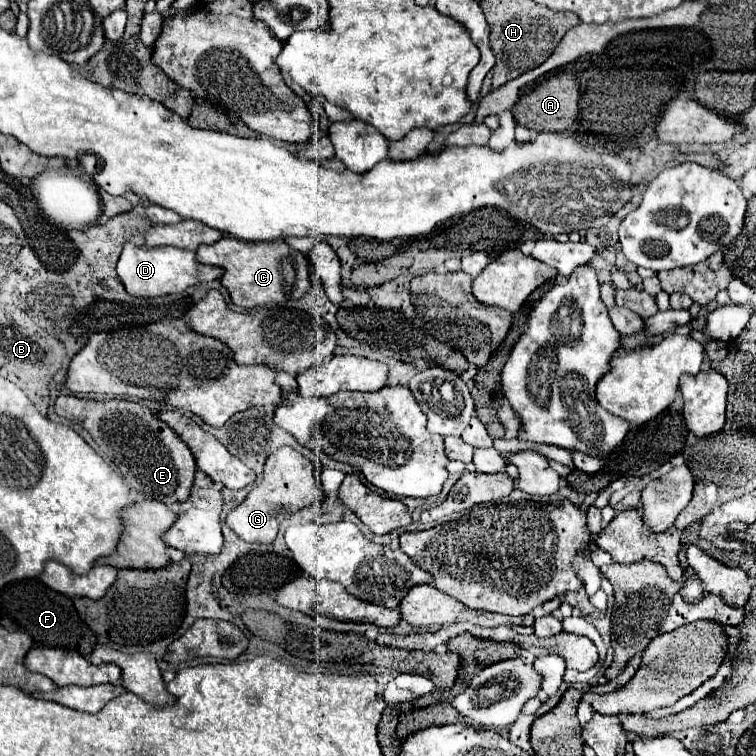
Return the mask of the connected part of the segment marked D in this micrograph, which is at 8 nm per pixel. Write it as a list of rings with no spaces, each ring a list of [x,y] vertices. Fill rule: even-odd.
[[[126,243],[122,249],[122,255],[116,265],[116,273],[126,289],[128,295],[132,297],[164,297],[172,293],[182,293],[184,289],[204,283],[204,281],[214,281],[224,275],[220,267],[210,267],[210,265],[198,265],[196,253],[194,251],[184,251],[178,247],[134,247],[132,243]]]

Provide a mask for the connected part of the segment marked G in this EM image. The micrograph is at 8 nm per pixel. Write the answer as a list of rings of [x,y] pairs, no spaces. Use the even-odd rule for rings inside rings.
[[[280,447],[266,459],[262,481],[248,493],[248,497],[236,509],[228,513],[226,523],[240,539],[248,543],[272,543],[278,535],[278,523],[284,515],[300,511],[320,499],[322,487],[314,463],[308,457],[302,457],[292,447]]]

